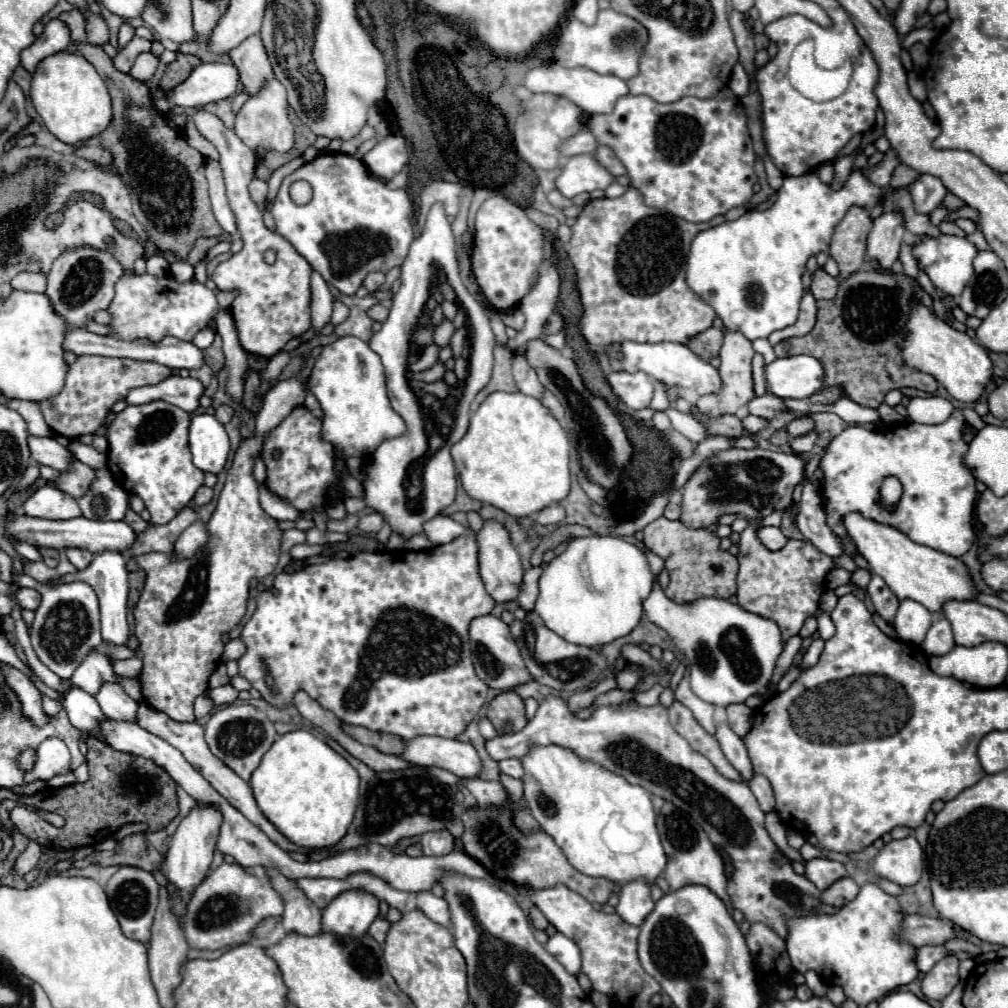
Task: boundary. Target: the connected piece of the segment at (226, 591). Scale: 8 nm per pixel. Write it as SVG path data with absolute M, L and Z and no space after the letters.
M300 376L280 380L274 388L270 388L264 396L264 406L256 416L256 432L254 438L242 440L232 468L228 470L226 484L220 492L218 506L210 522L206 524L208 530L208 542L196 550L192 558L176 558L174 554L160 554L160 552L148 552L136 558L140 568L146 572L146 584L140 594L140 600L136 604L134 616L136 616L136 636L140 640L140 650L144 654L144 668L138 676L142 684L144 700L170 716L176 722L194 722L194 700L208 690L208 678L216 670L224 642L222 634L230 632L234 626L240 624L242 616L246 614L246 602L248 602L248 590L250 580L254 576L268 576L274 572L278 564L280 554L280 536L282 530L278 528L278 522L270 518L260 502L258 502L258 486L252 478L252 454L260 452L262 440L268 430L276 428L296 406L304 404L306 398L306 380Z

